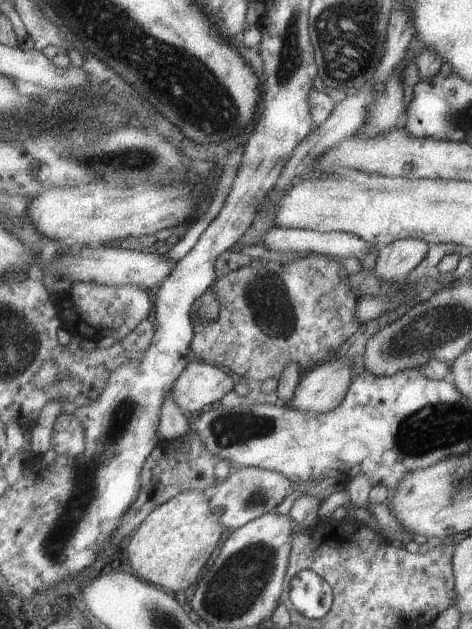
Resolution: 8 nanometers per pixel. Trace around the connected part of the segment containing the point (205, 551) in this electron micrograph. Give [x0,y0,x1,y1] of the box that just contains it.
[126,490,222,596]

